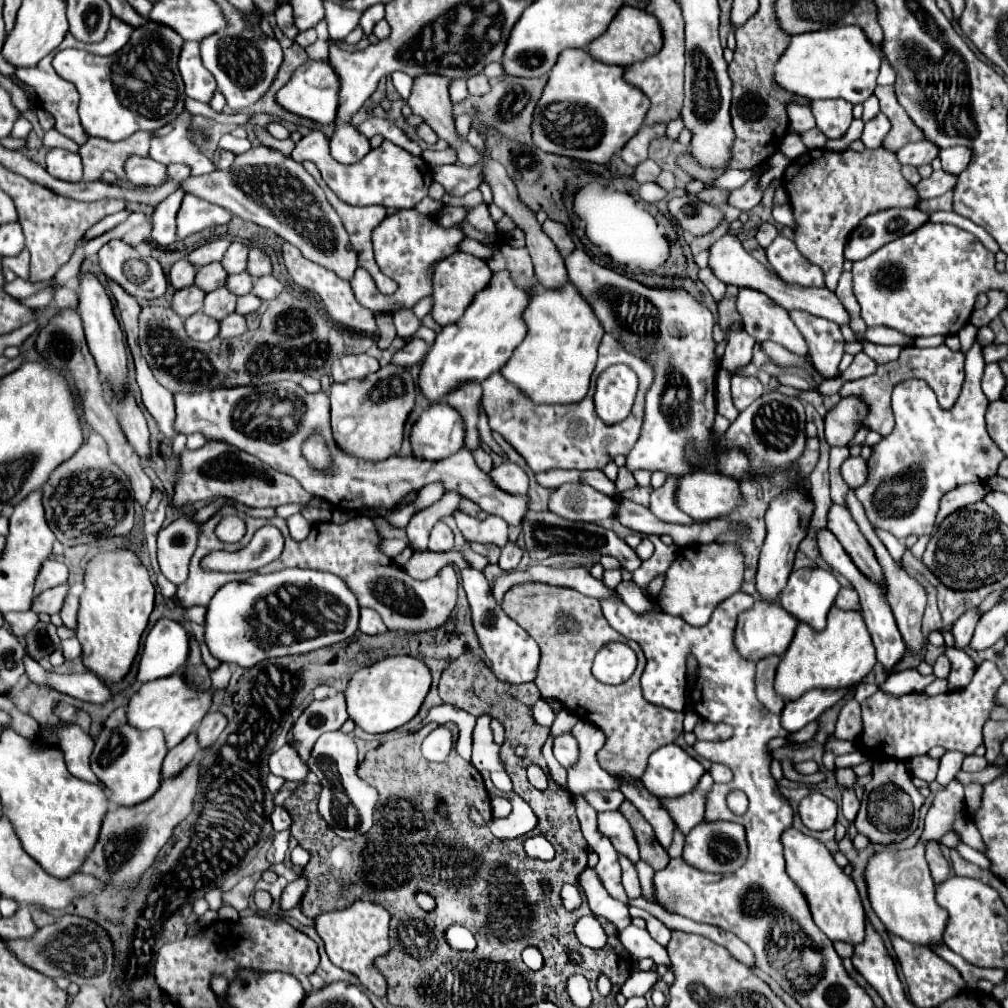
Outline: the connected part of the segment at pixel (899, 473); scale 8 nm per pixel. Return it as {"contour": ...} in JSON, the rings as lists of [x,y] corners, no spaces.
{"contour":[[[977,339],[965,357],[963,391],[949,411],[937,405],[935,393],[921,379],[907,379],[893,389],[891,407],[895,429],[873,447],[869,477],[855,495],[863,503],[869,523],[889,531],[897,539],[929,535],[935,527],[941,497],[963,483],[985,483],[997,473],[997,463],[1003,461],[1003,453],[995,447],[985,429],[987,397],[981,391],[985,361]]]}

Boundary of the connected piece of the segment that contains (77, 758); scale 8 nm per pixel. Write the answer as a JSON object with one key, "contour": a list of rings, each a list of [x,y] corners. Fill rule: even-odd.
{"contour":[[[65,725],[61,731],[57,731],[57,737],[59,737],[59,749],[65,755],[69,773],[83,781],[101,785],[89,767],[89,757],[93,753],[93,739],[77,725]]]}

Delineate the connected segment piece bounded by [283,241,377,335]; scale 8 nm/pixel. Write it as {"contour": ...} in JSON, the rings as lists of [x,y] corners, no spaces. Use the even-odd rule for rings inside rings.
{"contour":[[[283,241],[283,259],[285,259],[285,267],[287,267],[291,279],[293,279],[299,287],[303,287],[305,291],[317,293],[317,295],[321,297],[321,301],[325,303],[325,309],[327,309],[327,313],[329,313],[329,317],[331,317],[333,321],[337,321],[337,323],[341,323],[341,325],[347,325],[347,327],[351,327],[351,329],[355,329],[355,331],[371,333],[371,335],[377,331],[373,313],[367,311],[363,305],[357,303],[349,281],[343,281],[343,279],[339,279],[337,275],[333,275],[333,271],[327,271],[327,269],[323,269],[321,265],[307,261],[307,259],[301,255],[301,251],[297,251],[297,247],[293,247],[293,245],[289,245],[289,243],[285,243],[285,241]]]}

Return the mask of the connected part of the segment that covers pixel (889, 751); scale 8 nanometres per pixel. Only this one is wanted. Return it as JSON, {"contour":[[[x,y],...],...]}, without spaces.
{"contour":[[[983,661],[973,675],[971,683],[961,691],[949,691],[943,695],[927,697],[923,693],[909,693],[903,697],[891,697],[883,691],[877,691],[873,697],[861,703],[863,709],[863,733],[861,745],[871,751],[871,757],[877,759],[897,759],[907,761],[915,755],[925,755],[935,745],[945,747],[947,751],[963,751],[967,755],[983,743],[983,725],[989,717],[989,711],[995,705],[995,693],[1003,683],[1003,675],[993,661]]]}

